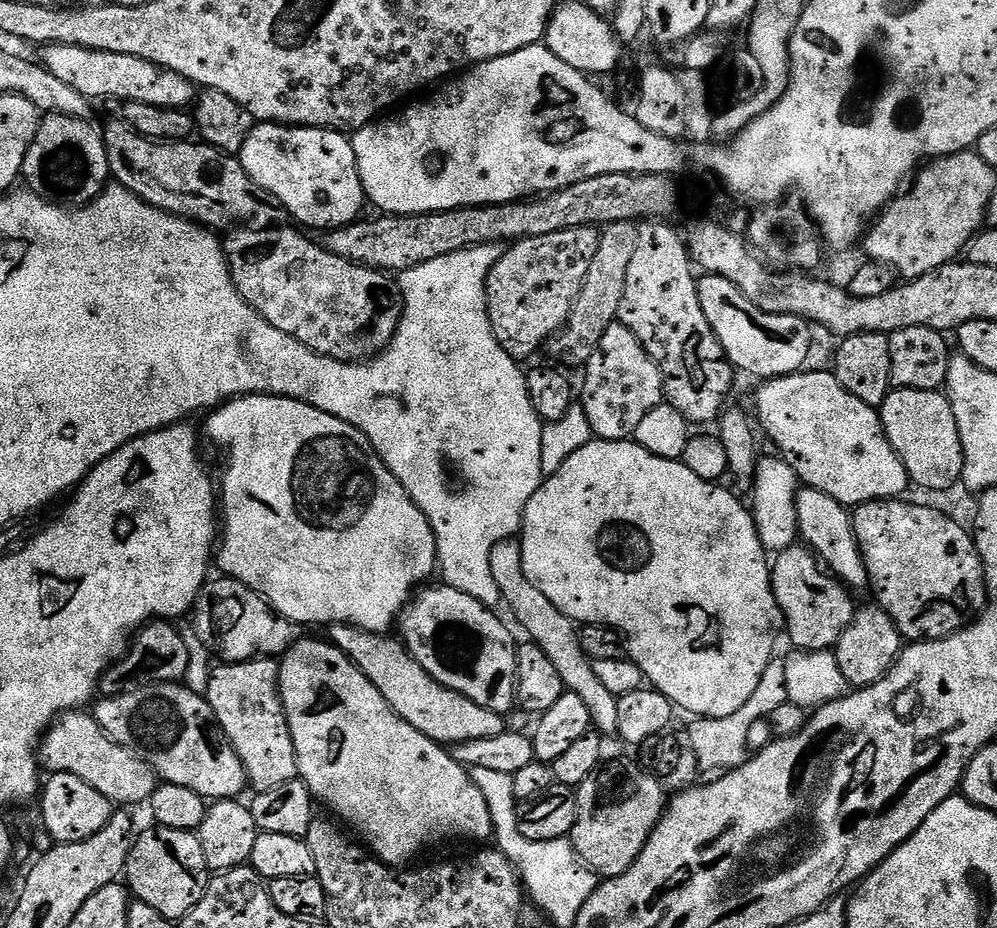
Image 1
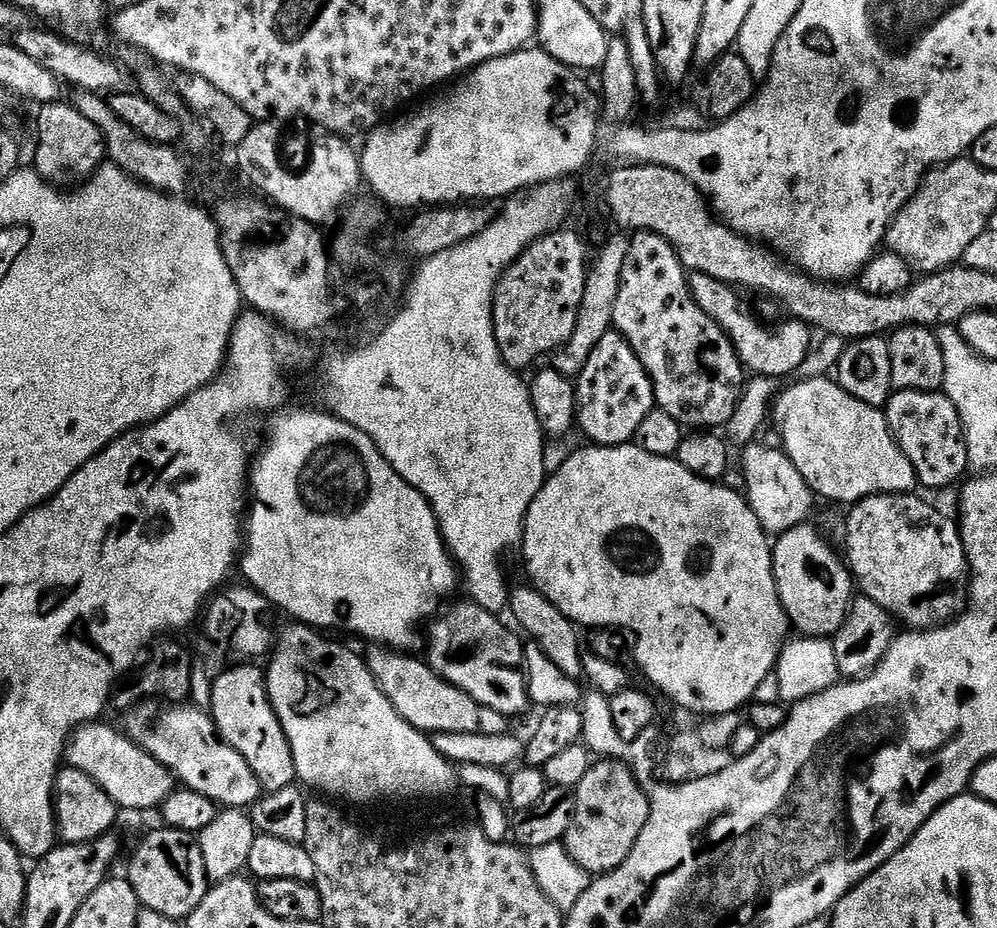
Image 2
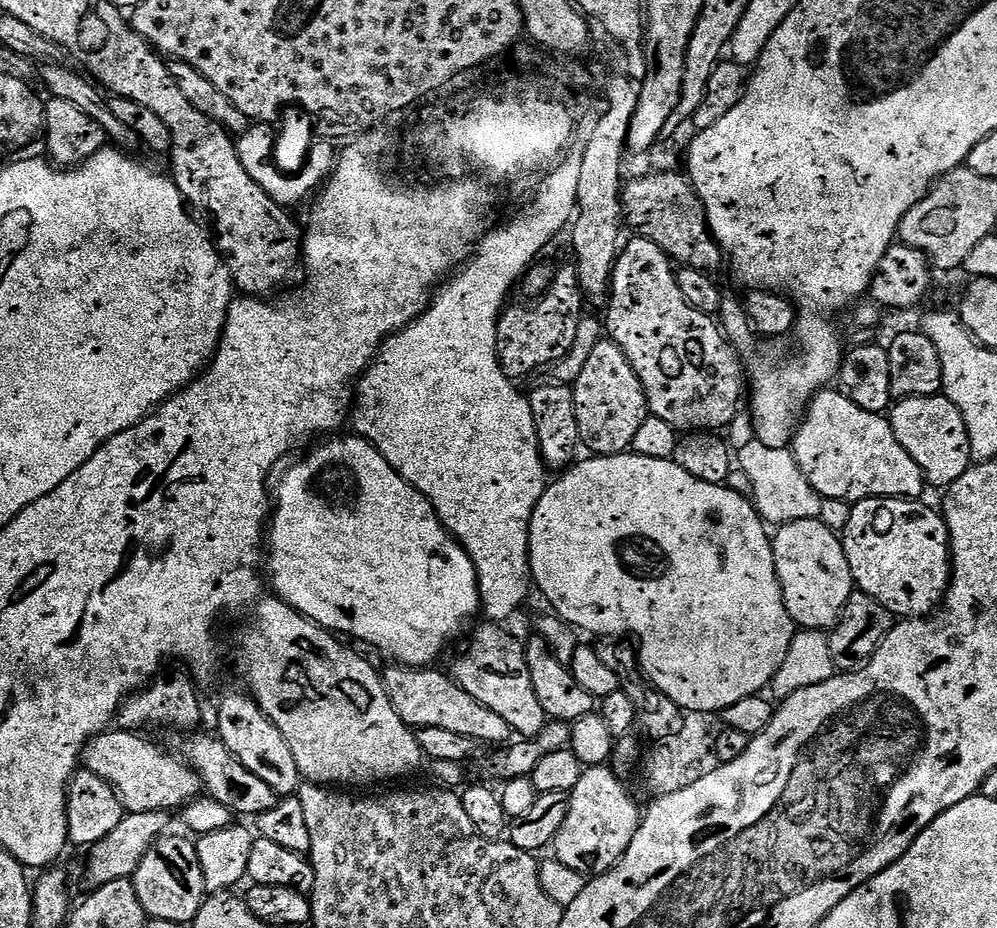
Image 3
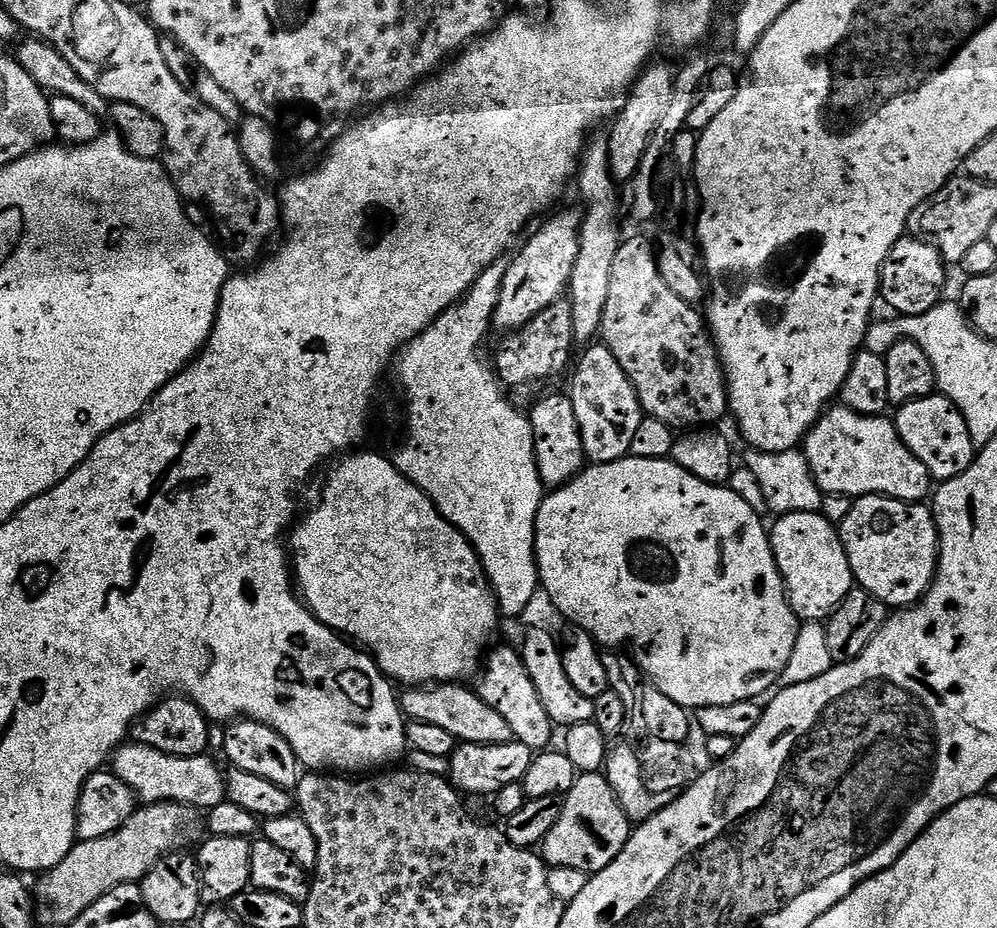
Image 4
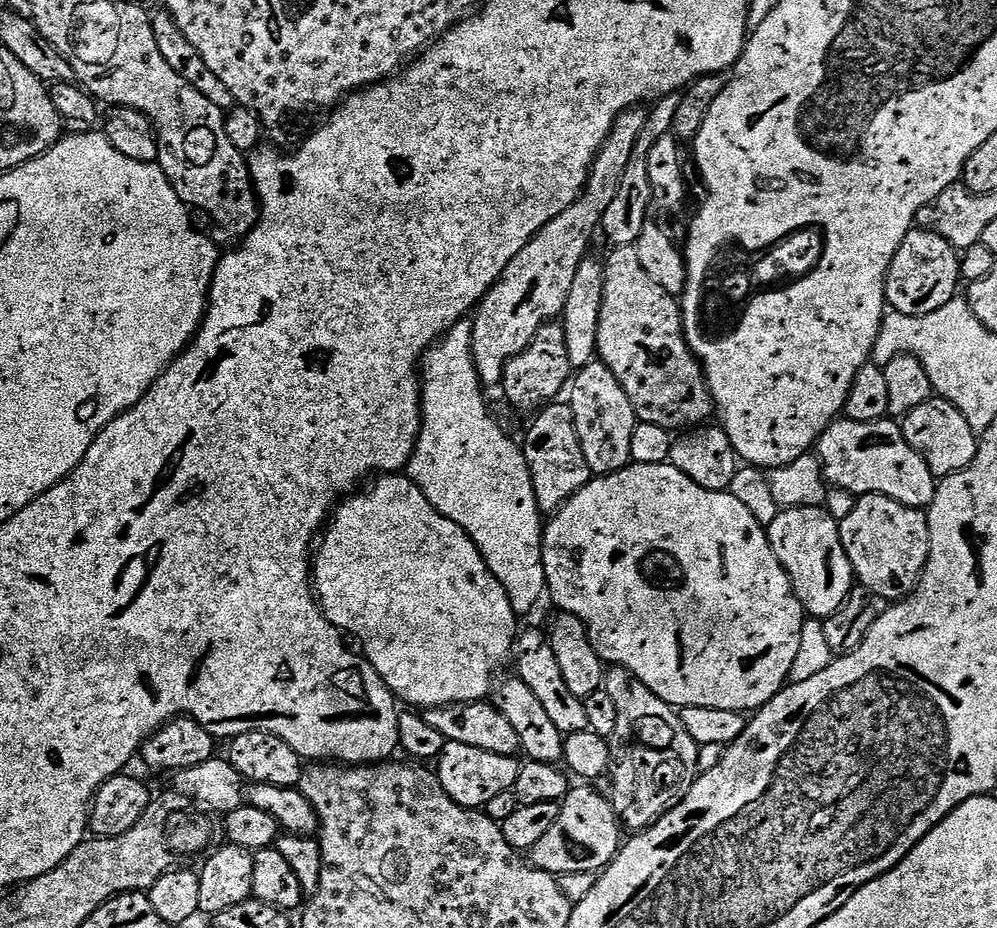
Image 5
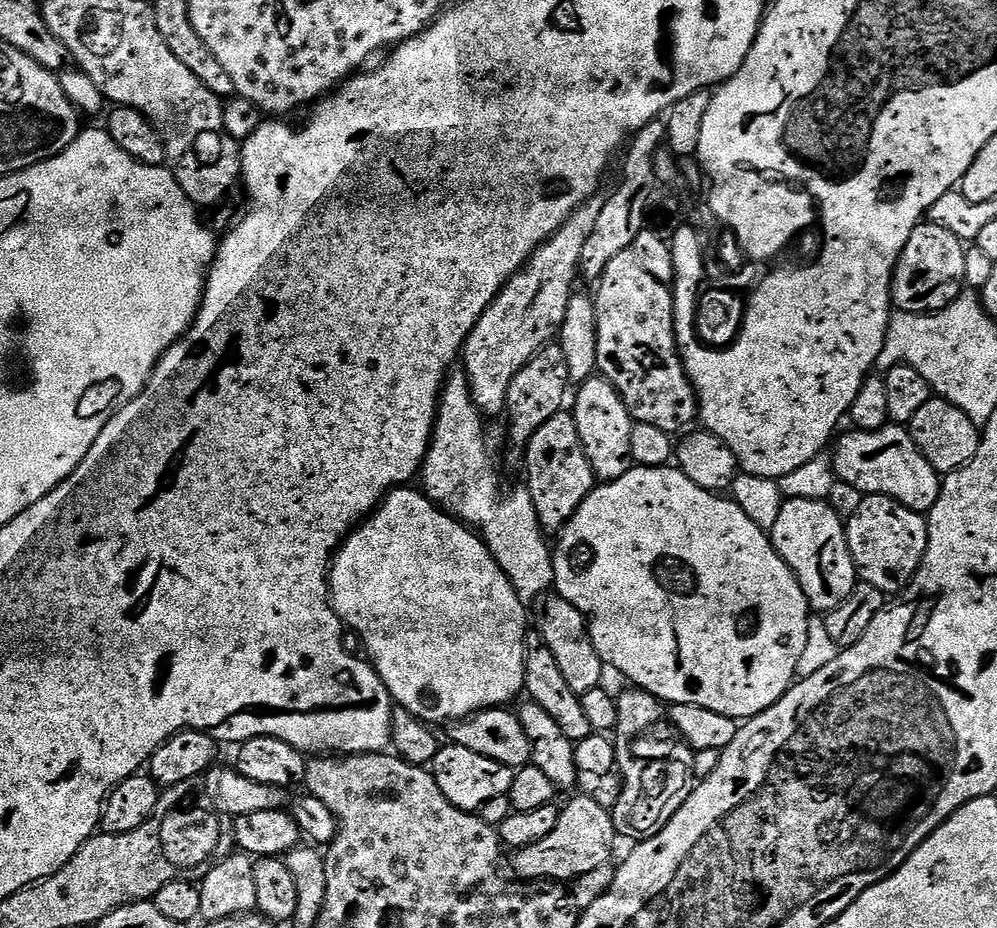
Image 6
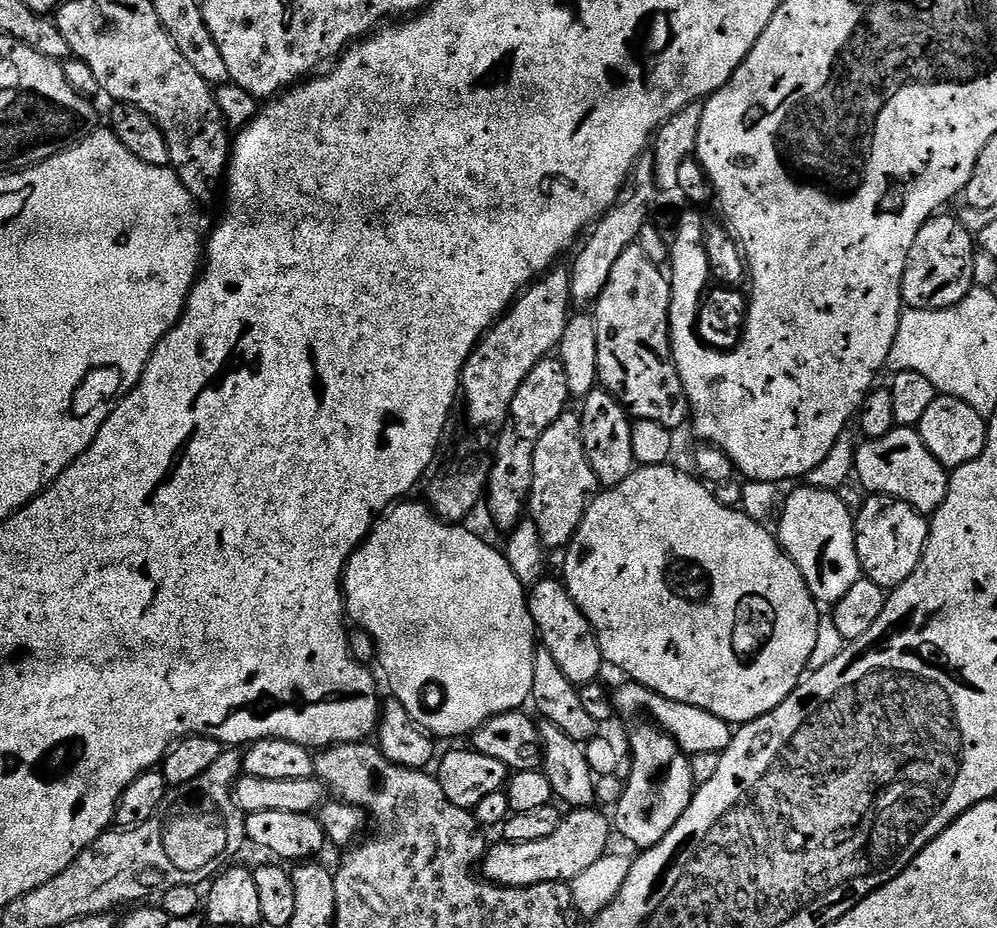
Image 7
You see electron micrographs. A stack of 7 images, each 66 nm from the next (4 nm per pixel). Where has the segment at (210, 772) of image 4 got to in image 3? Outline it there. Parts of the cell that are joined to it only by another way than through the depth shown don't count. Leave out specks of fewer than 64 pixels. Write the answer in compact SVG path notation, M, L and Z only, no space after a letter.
M109 730L92 737L82 757L85 769L98 778L110 782L118 794L125 813L150 814L171 813L172 808L183 809L185 804L196 800L202 794L200 776L187 760L179 755L171 756L156 744L147 740L147 735L134 732Z

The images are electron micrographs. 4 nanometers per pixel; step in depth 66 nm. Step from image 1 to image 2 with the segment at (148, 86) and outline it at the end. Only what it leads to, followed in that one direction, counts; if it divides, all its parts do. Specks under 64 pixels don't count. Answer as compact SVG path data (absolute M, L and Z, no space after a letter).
M29 26L15 33L16 48L22 50L30 58L34 58L34 62L38 62L44 69L50 70L50 74L57 76L65 85L73 84L73 89L101 94L112 94L125 87L124 72L114 61L91 52L93 50L91 47L64 39L55 30L40 28Z

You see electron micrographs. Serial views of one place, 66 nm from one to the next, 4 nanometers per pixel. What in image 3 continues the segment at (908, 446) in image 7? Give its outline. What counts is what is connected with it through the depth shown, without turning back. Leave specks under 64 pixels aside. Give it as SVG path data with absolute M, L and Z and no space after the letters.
M821 390L816 393L815 398L808 403L808 410L796 429L790 447L810 486L814 486L814 490L818 490L818 494L828 502L844 499L855 502L871 496L899 496L901 500L920 500L926 489L922 470L918 462L914 462L914 458L902 450L902 442L898 442L894 434L891 419L879 412L862 410L862 406L854 406L854 402L850 402L850 398L838 390Z

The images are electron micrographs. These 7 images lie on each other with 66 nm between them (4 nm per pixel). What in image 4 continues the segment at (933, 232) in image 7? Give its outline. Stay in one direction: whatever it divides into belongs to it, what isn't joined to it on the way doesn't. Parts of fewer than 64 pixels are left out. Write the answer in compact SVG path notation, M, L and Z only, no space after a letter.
M905 238L900 240L890 250L890 258L886 258L884 268L880 271L880 295L893 308L893 313L902 316L917 316L934 310L934 306L941 303L944 283L948 280L949 269L940 251L934 244L919 238Z

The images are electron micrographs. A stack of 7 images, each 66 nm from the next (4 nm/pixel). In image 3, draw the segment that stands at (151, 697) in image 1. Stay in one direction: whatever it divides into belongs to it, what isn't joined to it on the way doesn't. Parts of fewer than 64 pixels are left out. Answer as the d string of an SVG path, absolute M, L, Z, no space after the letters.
M192 734L187 737L184 744L183 759L191 764L192 769L200 776L200 782L207 795L213 796L222 806L226 806L237 817L249 816L255 818L260 816L266 810L271 810L277 802L277 794L258 778L258 774L250 774L234 754L220 741L216 734Z

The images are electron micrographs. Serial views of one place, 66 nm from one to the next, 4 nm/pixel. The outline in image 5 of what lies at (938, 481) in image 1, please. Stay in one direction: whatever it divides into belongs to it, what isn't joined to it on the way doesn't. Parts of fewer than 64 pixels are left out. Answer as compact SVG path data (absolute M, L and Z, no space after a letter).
M933 398L922 402L914 410L910 410L908 416L903 417L902 427L906 442L922 454L926 466L930 466L932 475L937 478L943 478L966 470L970 462L974 462L974 454L978 443L978 433L962 418L962 410L954 406L949 400Z

